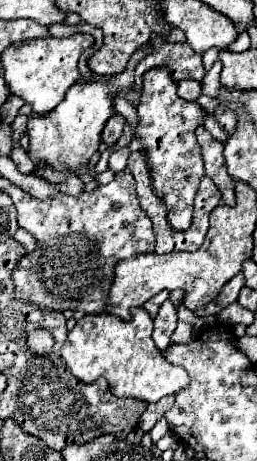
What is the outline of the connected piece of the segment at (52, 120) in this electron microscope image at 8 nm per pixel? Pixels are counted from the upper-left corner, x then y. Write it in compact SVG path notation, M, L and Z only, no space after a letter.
M144 46L142 50L138 50L138 54L134 54L134 58L130 58L130 66L122 74L112 76L108 82L106 82L106 78L94 78L90 82L80 80L78 84L74 84L68 90L68 94L62 100L62 104L58 104L56 110L52 110L46 118L42 118L42 116L30 118L30 122L28 122L28 134L30 134L30 150L28 150L28 154L30 154L32 162L34 162L36 172L46 182L62 184L62 182L66 182L66 172L68 170L74 176L78 176L80 168L90 164L94 152L100 146L102 126L114 114L114 110L112 110L114 104L112 104L110 96L130 90L130 82L134 82L134 78L132 78L134 66L146 54L150 54L150 46Z

